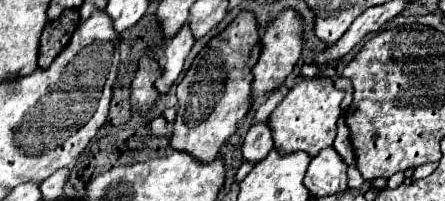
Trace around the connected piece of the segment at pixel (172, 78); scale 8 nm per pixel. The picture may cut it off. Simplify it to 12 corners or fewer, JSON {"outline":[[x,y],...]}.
{"outline":[[188,26],[164,50],[166,64],[156,80],[160,96],[170,90],[182,72],[194,38]]}

